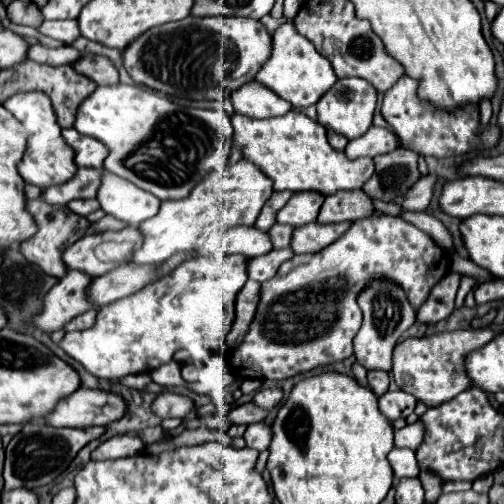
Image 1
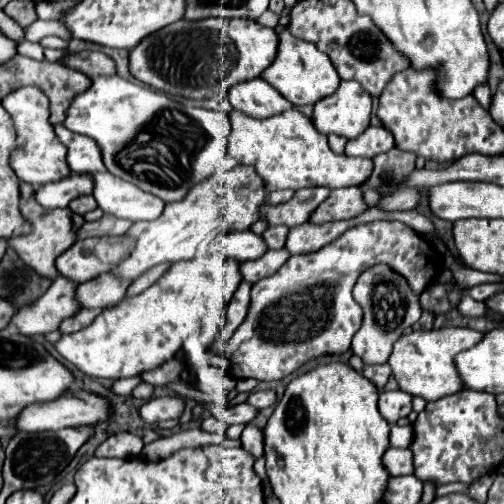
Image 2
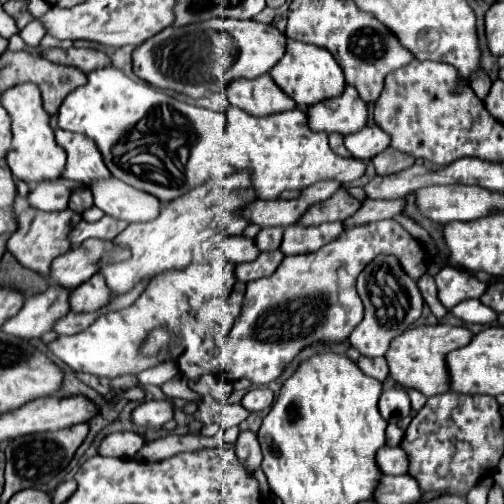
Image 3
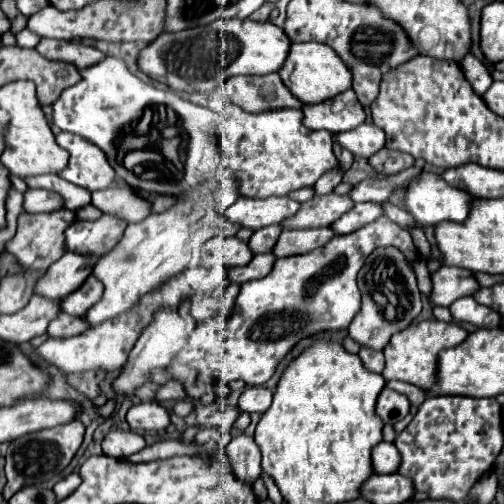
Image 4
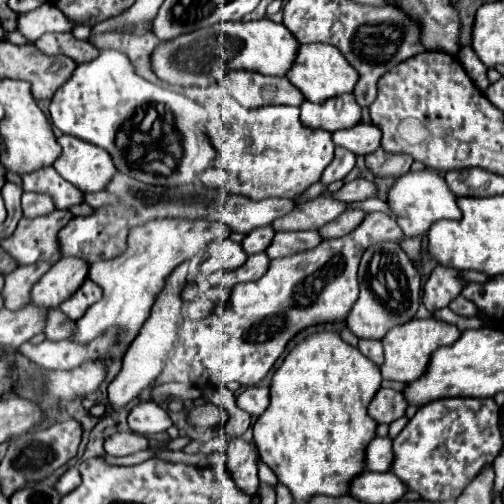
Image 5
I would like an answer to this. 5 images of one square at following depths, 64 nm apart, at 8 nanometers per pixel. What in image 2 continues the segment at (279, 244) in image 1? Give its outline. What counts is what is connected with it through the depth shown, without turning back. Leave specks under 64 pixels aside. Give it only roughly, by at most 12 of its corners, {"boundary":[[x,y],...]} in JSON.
{"boundary":[[286,226],[266,228],[264,238],[268,248],[284,248]]}

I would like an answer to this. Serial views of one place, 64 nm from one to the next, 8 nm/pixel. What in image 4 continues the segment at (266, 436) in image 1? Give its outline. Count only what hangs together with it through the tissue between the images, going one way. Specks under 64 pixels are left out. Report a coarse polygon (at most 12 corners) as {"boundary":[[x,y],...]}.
{"boundary":[[234,436],[226,454],[238,480],[258,480],[260,450],[254,438]]}

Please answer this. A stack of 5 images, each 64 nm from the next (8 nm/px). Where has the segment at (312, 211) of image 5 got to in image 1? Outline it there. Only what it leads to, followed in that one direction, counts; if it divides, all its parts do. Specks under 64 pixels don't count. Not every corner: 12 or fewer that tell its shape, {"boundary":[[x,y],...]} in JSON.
{"boundary":[[362,190],[326,196],[318,222],[360,220],[374,210]]}

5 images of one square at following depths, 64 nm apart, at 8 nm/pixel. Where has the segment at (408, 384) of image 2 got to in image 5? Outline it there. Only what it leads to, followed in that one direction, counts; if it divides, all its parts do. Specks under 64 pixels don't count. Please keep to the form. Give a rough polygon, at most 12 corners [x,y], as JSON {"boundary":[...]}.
{"boundary":[[436,318],[392,328],[382,378],[412,382],[460,330]]}

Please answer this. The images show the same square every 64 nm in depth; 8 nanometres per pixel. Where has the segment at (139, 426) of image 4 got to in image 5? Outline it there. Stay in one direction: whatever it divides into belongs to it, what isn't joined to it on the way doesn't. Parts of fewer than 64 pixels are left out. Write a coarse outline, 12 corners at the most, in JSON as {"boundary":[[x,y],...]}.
{"boundary":[[140,402],[128,414],[136,434],[158,434],[172,426],[156,402]]}

